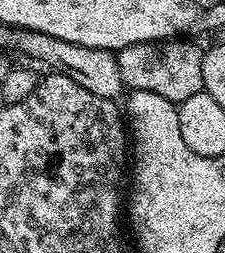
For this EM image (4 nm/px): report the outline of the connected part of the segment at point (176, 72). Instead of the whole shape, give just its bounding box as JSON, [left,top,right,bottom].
[115,40,204,104]

